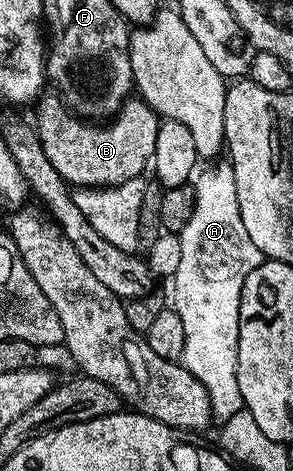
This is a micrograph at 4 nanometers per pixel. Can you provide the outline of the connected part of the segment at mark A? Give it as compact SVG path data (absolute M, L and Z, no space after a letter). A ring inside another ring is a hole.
M230 163L215 165L212 169L200 168L193 177L195 206L189 223L178 232L181 245L181 263L173 276L175 301L173 307L185 323L185 347L181 364L205 387L211 404L211 416L225 422L243 408L241 387L237 387L237 351L239 350L239 304L241 291L249 271L265 260L262 251L249 239L245 223L241 221L241 207L237 203L237 187Z

